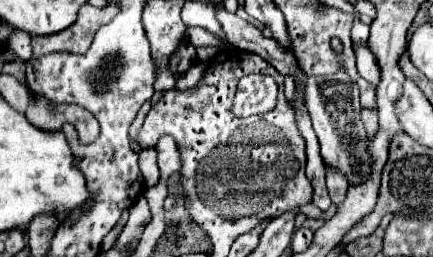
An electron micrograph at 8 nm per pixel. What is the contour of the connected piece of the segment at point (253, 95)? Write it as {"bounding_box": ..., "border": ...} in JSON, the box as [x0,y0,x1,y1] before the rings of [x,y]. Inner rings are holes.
{"bounding_box":[233,76,277,118],"border":[[[243,76],[235,94],[233,114],[239,118],[263,114],[275,108],[277,84],[271,76]]]}

